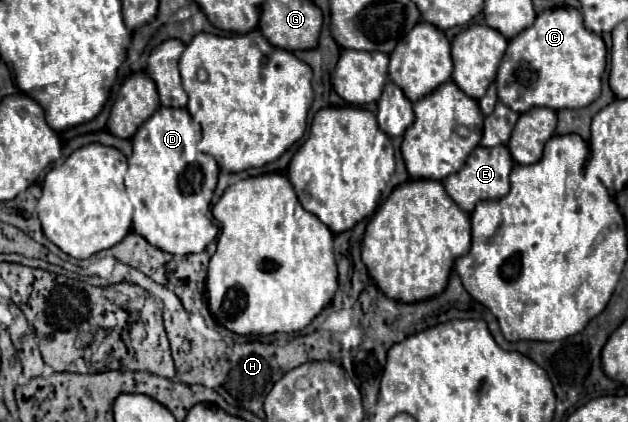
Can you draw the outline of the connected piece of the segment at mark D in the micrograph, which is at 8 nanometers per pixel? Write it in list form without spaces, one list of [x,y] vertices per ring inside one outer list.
[[[160,108],[134,134],[133,152],[131,156],[126,156],[128,168],[124,174],[124,188],[126,202],[132,206],[130,232],[138,232],[154,248],[176,256],[202,252],[218,234],[218,228],[208,218],[208,210],[220,168],[214,158],[198,150],[198,140],[202,140],[202,126],[196,124],[184,108]]]

